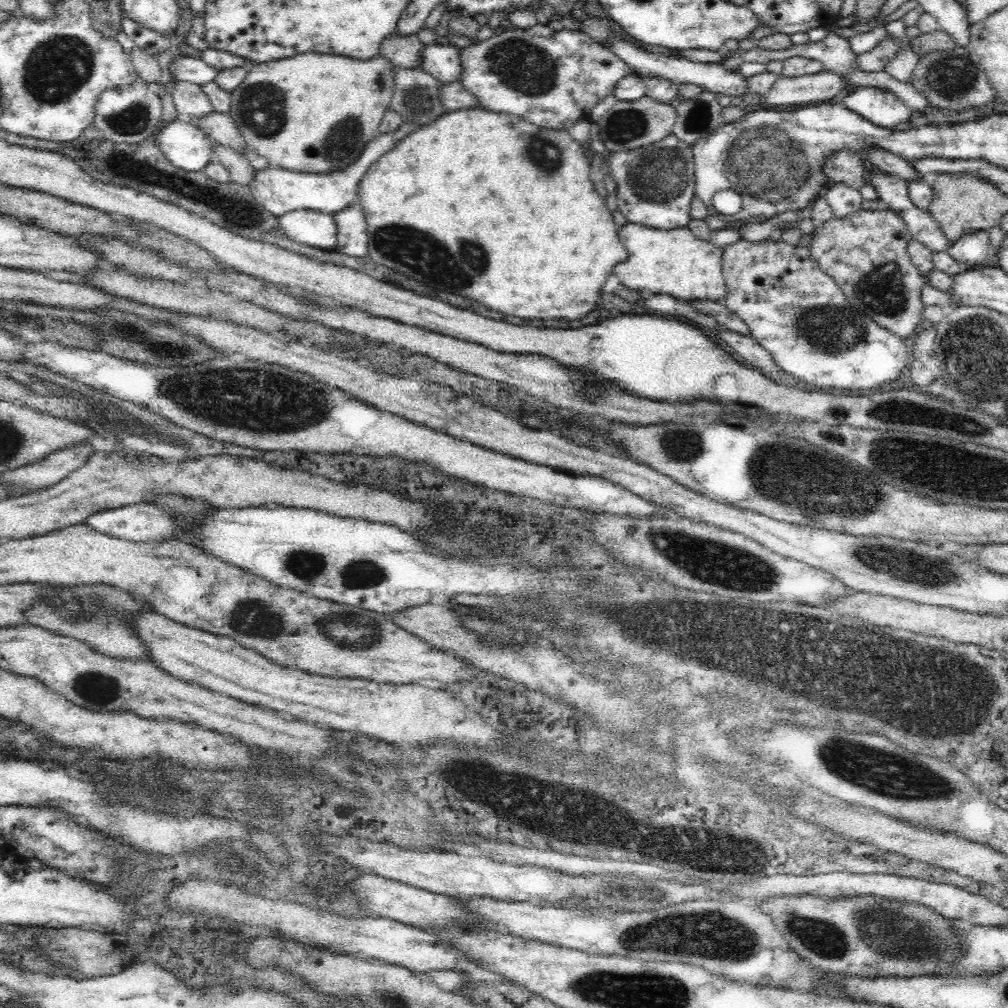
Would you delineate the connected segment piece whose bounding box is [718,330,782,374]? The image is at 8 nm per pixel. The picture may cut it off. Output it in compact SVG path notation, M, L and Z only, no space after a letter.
M720 330L718 332L722 342L726 342L738 356L744 358L744 362L748 362L750 366L754 366L754 370L760 370L760 372L780 372L782 368L778 368L778 364L772 360L770 352L764 350L752 336L742 336L742 334L736 334L732 330Z

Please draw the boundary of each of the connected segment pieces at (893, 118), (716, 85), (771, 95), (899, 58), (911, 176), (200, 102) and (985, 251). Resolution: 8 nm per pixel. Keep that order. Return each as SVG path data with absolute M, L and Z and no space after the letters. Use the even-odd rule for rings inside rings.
M854 88L842 104L868 122L886 130L898 126L900 122L908 122L912 114L912 110L902 100L876 88Z
M608 38L606 44L602 44L604 48L612 50L620 60L624 60L630 68L634 68L642 78L664 78L668 82L674 82L678 86L682 84L692 84L702 88L704 92L712 92L716 96L744 96L748 94L748 86L746 86L746 76L742 76L740 72L734 72L730 68L724 68L720 64L700 64L700 62L690 62L678 56L664 56L664 54L650 54L642 48L636 48L632 42L622 42L618 38Z
M818 72L810 76L798 76L798 78L778 78L770 92L764 96L768 106L780 106L780 104L810 104L818 100L832 100L848 86L844 76L838 76L834 72Z
M894 20L888 24L888 38L896 40L900 44L900 50L896 52L896 56L890 60L890 64L884 66L884 72L890 74L892 78L896 78L898 82L904 82L904 84L910 84L912 82L912 72L916 70L920 58L918 58L918 52L910 46L916 46L916 44L910 44L912 40L906 36L906 26L902 20Z
M868 148L868 150L862 154L862 158L864 158L864 160L870 160L872 166L878 168L878 170L882 170L884 174L900 176L902 180L906 180L906 182L910 182L910 184L912 184L914 180L920 180L920 174L916 172L916 168L914 168L908 160L896 156L896 154L888 152L888 150Z
M176 82L174 88L174 104L180 114L180 118L202 118L206 114L212 114L212 102L206 98L200 86L190 82Z
M978 230L974 234L966 234L960 240L956 240L948 248L948 252L958 262L966 262L966 264L972 264L972 266L974 264L984 264L992 256L992 252L990 252L992 244L990 244L988 236L990 234L984 232L984 230Z

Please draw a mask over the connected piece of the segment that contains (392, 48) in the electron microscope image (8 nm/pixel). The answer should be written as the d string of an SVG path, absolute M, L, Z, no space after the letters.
M396 32L380 44L380 56L388 58L396 68L420 68L422 50L424 44L418 36L398 36Z

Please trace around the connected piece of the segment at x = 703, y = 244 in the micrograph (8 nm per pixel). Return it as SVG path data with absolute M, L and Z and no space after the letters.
M624 224L618 232L620 242L628 252L628 260L614 266L620 282L632 290L650 290L652 294L670 294L682 302L710 300L722 302L726 296L726 280L722 270L724 250L694 236L688 228L656 230L640 224Z

